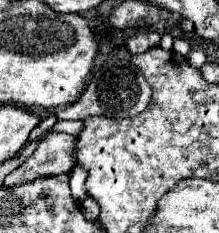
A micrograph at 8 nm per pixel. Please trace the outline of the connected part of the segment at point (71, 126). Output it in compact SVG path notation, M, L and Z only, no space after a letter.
M75 120L75 122L57 122L49 132L65 132L65 134L71 134L71 136L77 136L79 130L83 130L83 122L81 120Z

